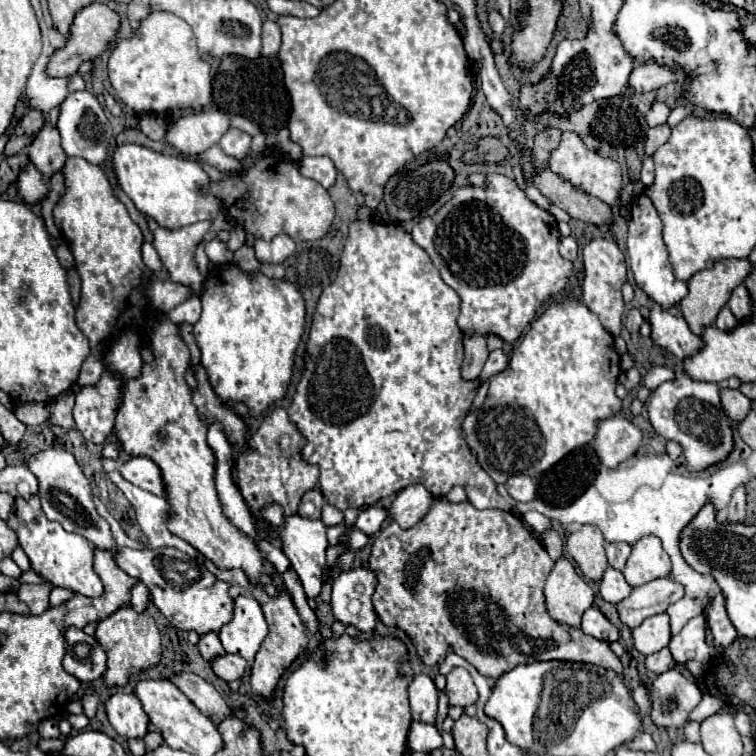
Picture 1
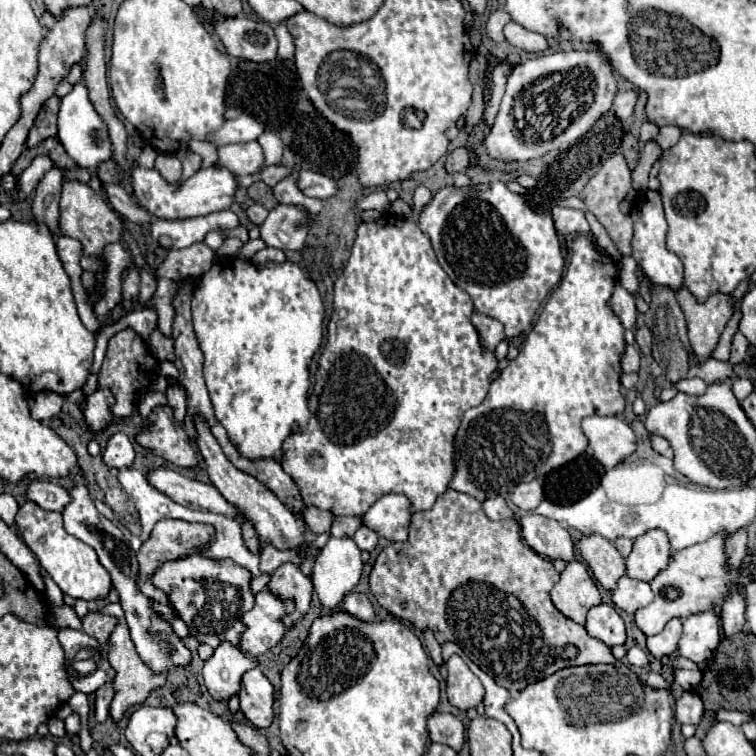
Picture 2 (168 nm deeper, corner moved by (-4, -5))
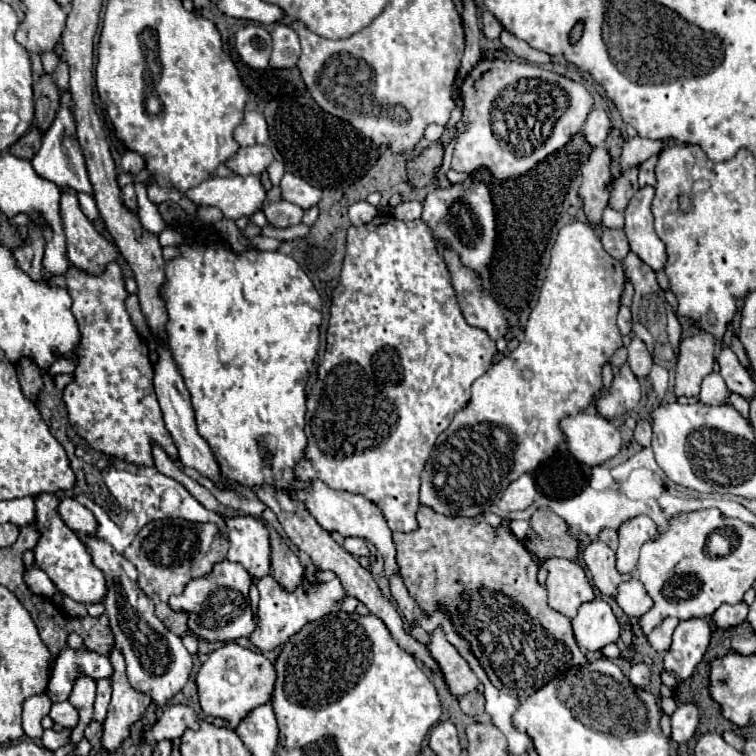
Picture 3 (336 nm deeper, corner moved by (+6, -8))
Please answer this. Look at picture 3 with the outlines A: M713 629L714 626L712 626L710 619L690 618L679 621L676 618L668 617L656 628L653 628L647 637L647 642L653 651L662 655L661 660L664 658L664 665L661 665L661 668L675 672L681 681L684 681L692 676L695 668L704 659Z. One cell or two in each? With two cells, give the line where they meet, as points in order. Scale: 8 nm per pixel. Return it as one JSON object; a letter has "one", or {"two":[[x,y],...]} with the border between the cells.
{"A":{"two":[[679,621],[671,634],[669,647],[661,654]]}}

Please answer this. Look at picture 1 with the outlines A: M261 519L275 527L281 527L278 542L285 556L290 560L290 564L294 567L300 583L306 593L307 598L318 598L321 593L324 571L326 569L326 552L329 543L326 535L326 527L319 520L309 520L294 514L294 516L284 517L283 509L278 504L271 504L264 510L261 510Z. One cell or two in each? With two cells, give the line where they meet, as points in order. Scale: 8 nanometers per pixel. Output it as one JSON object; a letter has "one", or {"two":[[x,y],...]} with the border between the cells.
{"A":"one"}

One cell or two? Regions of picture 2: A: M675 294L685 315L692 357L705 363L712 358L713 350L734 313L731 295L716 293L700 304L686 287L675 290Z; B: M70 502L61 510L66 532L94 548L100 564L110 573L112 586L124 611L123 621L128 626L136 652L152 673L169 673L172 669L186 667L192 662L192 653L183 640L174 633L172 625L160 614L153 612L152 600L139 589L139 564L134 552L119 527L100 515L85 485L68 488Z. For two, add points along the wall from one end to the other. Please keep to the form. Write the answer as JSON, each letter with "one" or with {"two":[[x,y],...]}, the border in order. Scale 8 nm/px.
{"A":"one","B":"one"}

